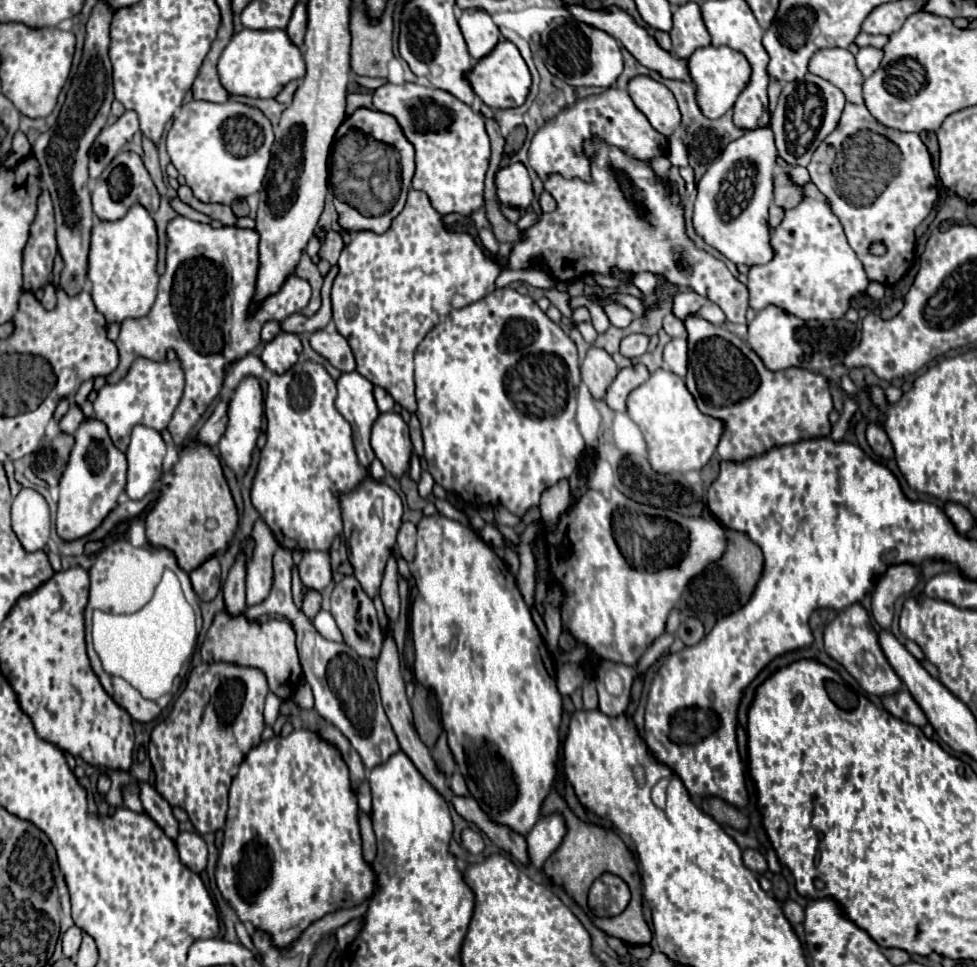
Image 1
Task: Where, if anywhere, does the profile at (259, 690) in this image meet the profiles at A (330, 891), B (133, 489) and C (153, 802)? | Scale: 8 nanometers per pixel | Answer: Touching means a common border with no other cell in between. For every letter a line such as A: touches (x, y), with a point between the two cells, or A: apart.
A: touches (233, 779)
B: apart
C: touches (162, 797)

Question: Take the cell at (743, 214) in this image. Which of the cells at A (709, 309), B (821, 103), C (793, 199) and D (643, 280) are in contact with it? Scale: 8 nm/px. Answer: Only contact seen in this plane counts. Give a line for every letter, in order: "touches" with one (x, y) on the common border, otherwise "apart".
A: apart
B: touches (774, 141)
C: touches (772, 184)
D: apart

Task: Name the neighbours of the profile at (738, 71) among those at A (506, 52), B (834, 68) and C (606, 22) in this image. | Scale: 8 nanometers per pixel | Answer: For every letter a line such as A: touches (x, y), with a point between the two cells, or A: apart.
A: apart
B: apart
C: touches (688, 71)

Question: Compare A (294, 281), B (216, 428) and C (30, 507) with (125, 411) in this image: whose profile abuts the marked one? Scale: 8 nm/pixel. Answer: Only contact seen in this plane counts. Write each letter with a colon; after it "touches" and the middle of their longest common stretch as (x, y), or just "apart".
A: touches (160, 361)
B: apart
C: apart

